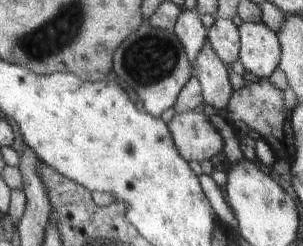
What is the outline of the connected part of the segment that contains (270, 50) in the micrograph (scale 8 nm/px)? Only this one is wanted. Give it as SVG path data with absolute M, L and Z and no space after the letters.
M242 23L239 27L239 58L246 71L257 78L269 78L279 67L281 46L278 35L262 23Z

